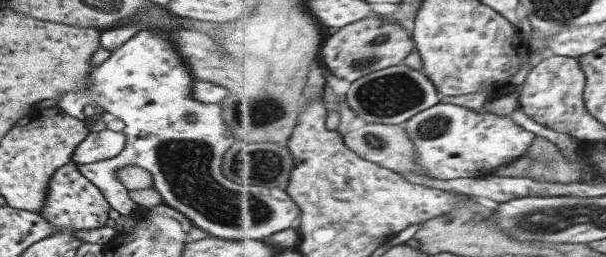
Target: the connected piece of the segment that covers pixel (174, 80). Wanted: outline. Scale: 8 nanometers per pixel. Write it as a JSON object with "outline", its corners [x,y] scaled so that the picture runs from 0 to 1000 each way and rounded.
{"outline":[[[264,105],[233,109],[205,171],[186,187],[172,241],[153,261],[147,300],[139,304],[139,354],[111,358],[92,389],[96,416],[129,467],[142,459],[135,420],[147,405],[158,428],[168,424],[170,436],[186,444],[205,479],[200,518],[206,549],[203,580],[191,607],[149,638],[125,634],[122,650],[162,732],[180,805],[201,840],[219,837],[223,821],[206,755],[206,732],[196,716],[190,677],[200,646],[228,642],[251,681],[252,735],[266,763],[267,794],[299,825],[317,879],[333,891],[347,922],[384,938],[416,926],[436,938],[436,926],[469,887],[488,887],[488,856],[498,840],[498,813],[470,739],[459,728],[389,716],[365,673],[368,599],[393,537],[383,529],[383,510],[371,490],[360,401],[340,405],[315,377],[322,311],[292,206],[292,187],[279,144],[281,121],[284,117]]]}

